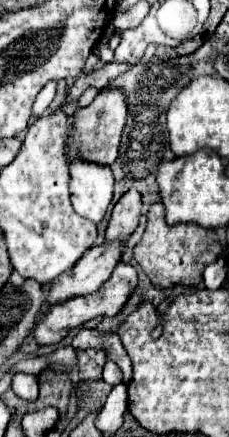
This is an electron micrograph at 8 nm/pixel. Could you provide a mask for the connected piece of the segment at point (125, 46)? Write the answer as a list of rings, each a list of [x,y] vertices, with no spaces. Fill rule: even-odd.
[[[147,17],[139,27],[127,29],[127,31],[121,33],[123,35],[123,41],[115,49],[115,59],[113,59],[115,63],[127,63],[127,65],[139,63],[139,59],[143,57],[145,47],[149,43],[161,43],[161,45],[171,45],[171,47],[175,47],[179,43],[177,39],[167,37],[165,33],[161,33],[157,29],[153,31],[149,25],[151,23],[149,23],[149,17]]]

